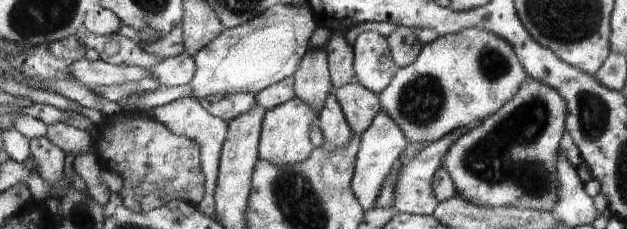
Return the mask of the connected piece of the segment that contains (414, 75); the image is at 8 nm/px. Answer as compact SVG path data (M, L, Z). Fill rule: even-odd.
M472 28L462 33L451 33L425 44L418 59L405 68L398 68L393 82L379 95L382 111L401 127L410 143L427 146L444 136L469 125L478 124L498 113L521 87L530 80L525 67L518 59L513 45L489 31Z

